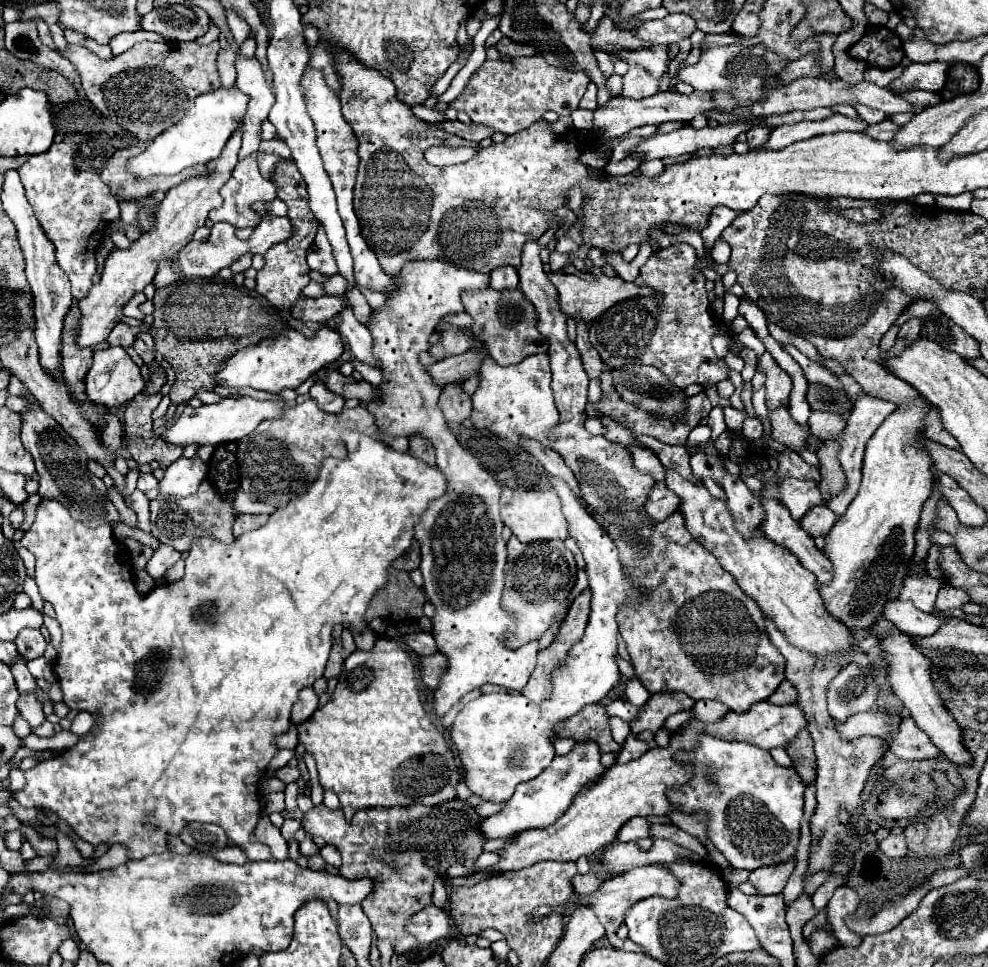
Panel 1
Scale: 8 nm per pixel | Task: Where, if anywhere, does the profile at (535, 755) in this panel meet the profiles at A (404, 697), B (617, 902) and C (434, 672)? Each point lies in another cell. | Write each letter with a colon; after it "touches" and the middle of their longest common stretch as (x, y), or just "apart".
A: touches (459, 758)
B: apart
C: apart

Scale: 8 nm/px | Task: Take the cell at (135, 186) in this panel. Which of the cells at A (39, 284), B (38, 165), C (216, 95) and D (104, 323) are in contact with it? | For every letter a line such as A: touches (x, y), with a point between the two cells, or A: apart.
A: apart
B: touches (108, 187)
C: touches (155, 175)
D: touches (190, 177)

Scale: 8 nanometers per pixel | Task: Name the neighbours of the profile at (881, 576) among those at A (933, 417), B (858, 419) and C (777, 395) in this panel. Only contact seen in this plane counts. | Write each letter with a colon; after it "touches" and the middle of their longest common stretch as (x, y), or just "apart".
A: touches (923, 422)
B: touches (863, 459)
C: apart

